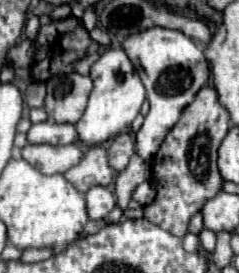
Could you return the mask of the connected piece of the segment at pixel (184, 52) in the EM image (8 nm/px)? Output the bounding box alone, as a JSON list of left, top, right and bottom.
[123,27,209,161]

